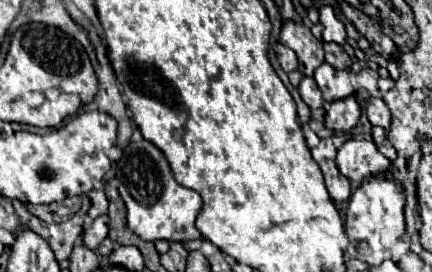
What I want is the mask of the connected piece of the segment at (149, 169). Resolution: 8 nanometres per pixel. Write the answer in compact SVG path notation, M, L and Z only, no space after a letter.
M129 142L123 150L121 160L117 162L115 176L119 180L119 194L127 206L127 226L139 238L163 238L169 242L201 238L199 230L195 228L195 218L201 212L203 200L195 190L189 190L175 182L169 162L153 142Z

